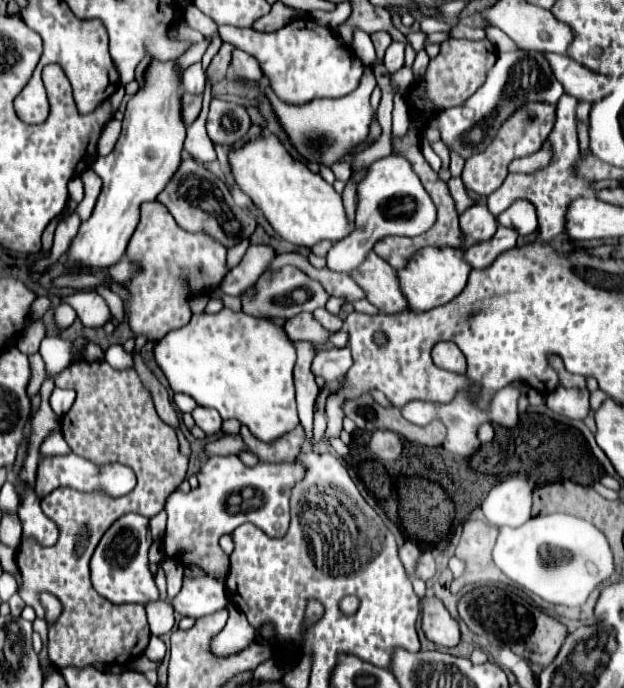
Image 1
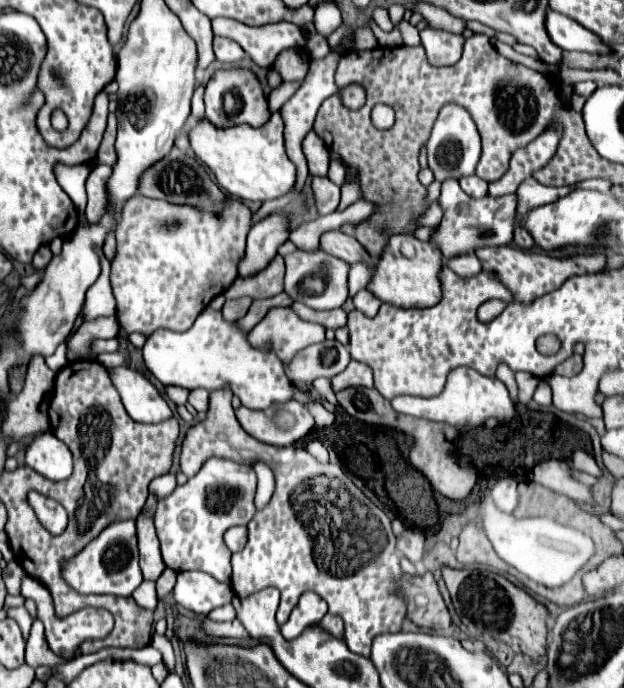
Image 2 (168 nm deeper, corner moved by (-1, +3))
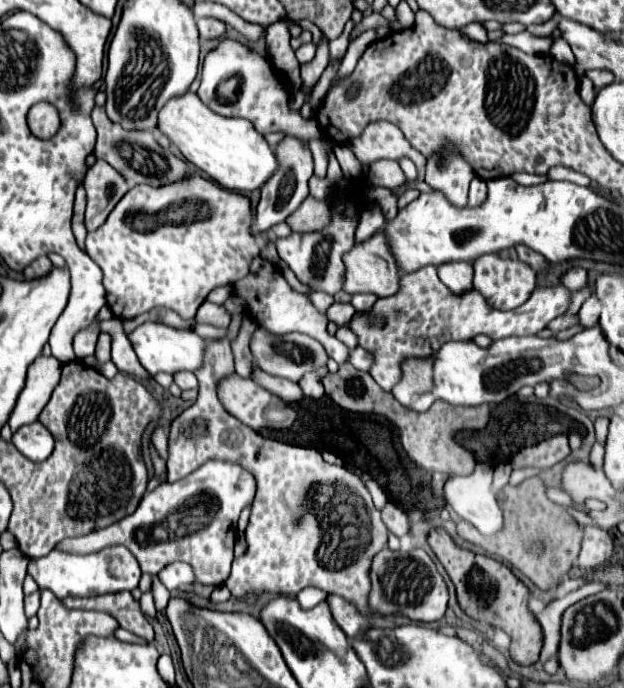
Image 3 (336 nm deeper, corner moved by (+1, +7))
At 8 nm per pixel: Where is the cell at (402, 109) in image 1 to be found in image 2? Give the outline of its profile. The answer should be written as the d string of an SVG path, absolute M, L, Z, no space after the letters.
M376 105L371 113L373 125L378 129L389 129L395 121L395 112L388 105Z

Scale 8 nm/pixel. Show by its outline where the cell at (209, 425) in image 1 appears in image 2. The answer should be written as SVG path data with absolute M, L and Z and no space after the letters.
M194 389L190 391L188 403L198 411L198 413L206 413L208 411L208 403L210 403L210 393L206 389Z

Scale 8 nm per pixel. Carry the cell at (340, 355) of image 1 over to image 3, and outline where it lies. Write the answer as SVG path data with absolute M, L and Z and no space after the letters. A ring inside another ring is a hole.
M258 327L258 329L252 333L250 351L252 351L254 363L260 365L262 371L266 371L268 375L274 375L274 377L290 379L290 381L300 381L300 377L302 377L304 373L314 371L314 369L318 369L320 365L326 365L326 361L328 361L326 351L324 351L322 345L318 345L318 341L314 341L312 337L308 337L308 335L304 335L304 333L274 335L274 333L268 333L268 331L262 329L262 327ZM280 343L292 343L294 351L292 351L290 355L286 355L286 353L280 349Z

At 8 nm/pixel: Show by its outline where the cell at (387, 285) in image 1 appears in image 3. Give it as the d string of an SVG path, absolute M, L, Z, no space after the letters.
M312 195L306 197L306 201L302 201L302 205L286 217L286 223L292 227L292 231L298 233L308 233L308 231L316 231L326 227L326 223L330 223L330 211L326 201L318 201Z

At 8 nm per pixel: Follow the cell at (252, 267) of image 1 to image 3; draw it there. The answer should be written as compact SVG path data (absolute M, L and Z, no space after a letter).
M286 135L274 149L274 155L278 159L278 169L262 185L262 197L256 207L256 219L252 225L252 233L258 235L260 231L268 231L272 225L286 221L286 217L308 197L308 179L312 177L312 153L308 149L308 141Z

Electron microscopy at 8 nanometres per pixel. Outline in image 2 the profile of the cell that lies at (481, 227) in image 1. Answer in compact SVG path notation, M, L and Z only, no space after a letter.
M502 245L502 247L480 247L480 261L482 269L492 269L500 273L500 279L516 293L518 301L534 301L536 297L542 297L544 293L550 293L552 289L558 289L568 275L578 273L596 273L606 267L608 259L602 253L592 255L572 255L564 259L550 257L546 253L534 253L534 251L520 251L518 247Z

